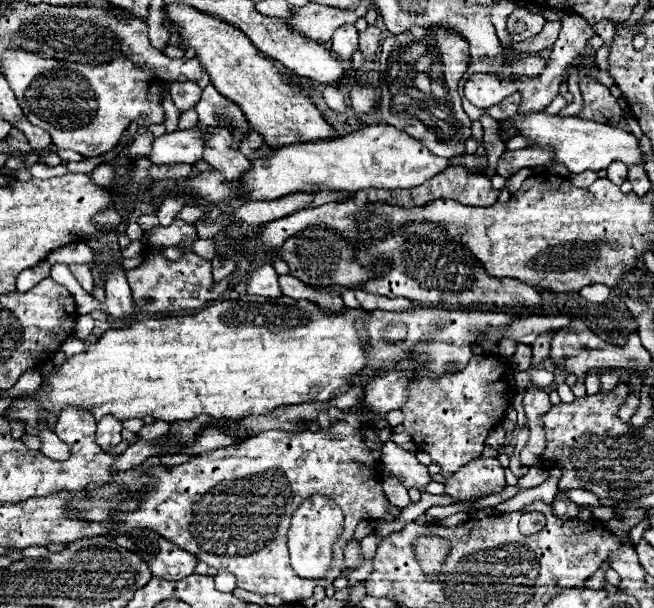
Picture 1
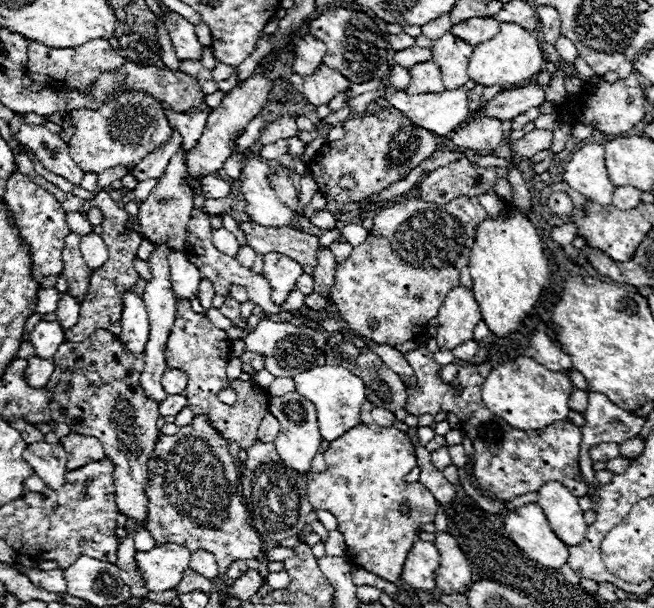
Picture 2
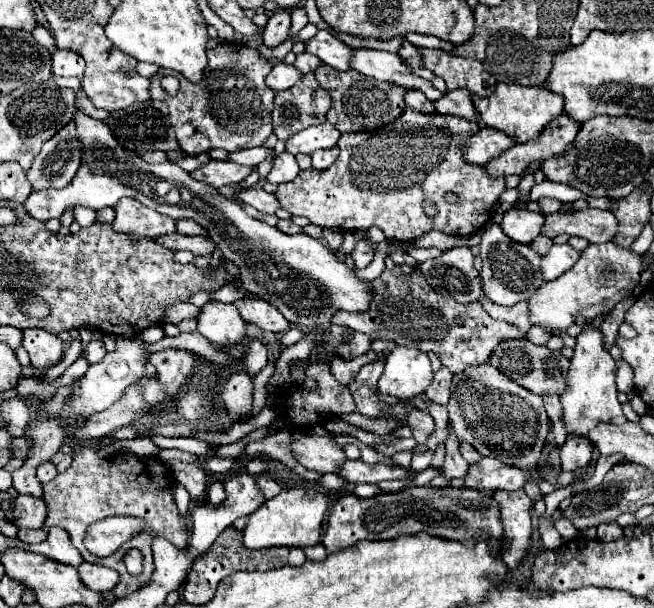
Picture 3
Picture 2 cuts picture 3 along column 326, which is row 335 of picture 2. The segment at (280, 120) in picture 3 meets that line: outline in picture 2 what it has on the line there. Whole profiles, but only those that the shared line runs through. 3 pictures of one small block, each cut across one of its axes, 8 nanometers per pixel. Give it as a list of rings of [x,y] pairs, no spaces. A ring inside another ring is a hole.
[[[98,330],[82,344],[60,344],[54,354],[54,374],[46,384],[46,388],[54,392],[54,400],[50,404],[52,420],[64,422],[74,432],[100,440],[106,456],[116,464],[116,506],[126,518],[134,518],[138,522],[136,532],[144,530],[144,522],[148,518],[148,460],[160,438],[156,426],[158,404],[144,396],[138,382],[142,368],[142,354],[130,354],[110,332]]]

